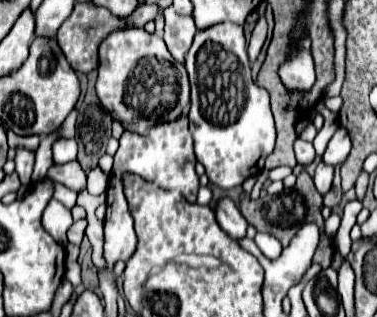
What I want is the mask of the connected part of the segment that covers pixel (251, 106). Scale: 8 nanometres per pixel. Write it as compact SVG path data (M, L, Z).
M220 23L218 27L210 27L210 31L198 31L192 47L184 57L184 65L192 87L192 105L190 105L188 121L190 121L190 133L194 135L196 159L204 165L210 183L222 189L238 187L246 177L258 175L264 169L264 161L272 153L276 141L274 119L270 111L270 95L252 81L242 25Z

